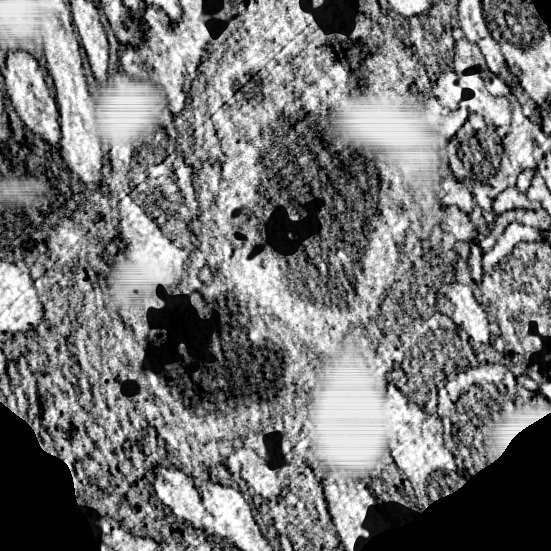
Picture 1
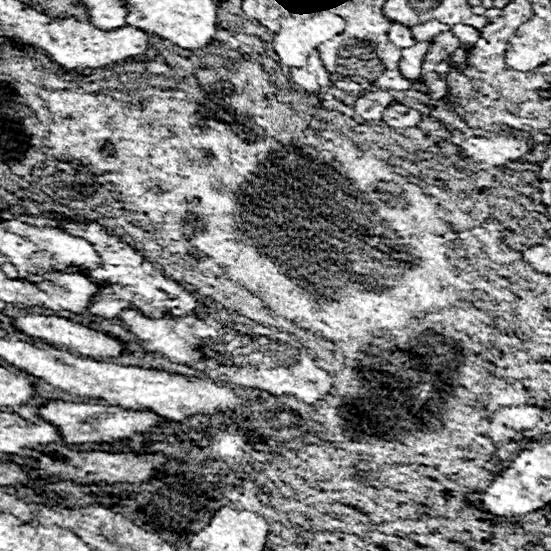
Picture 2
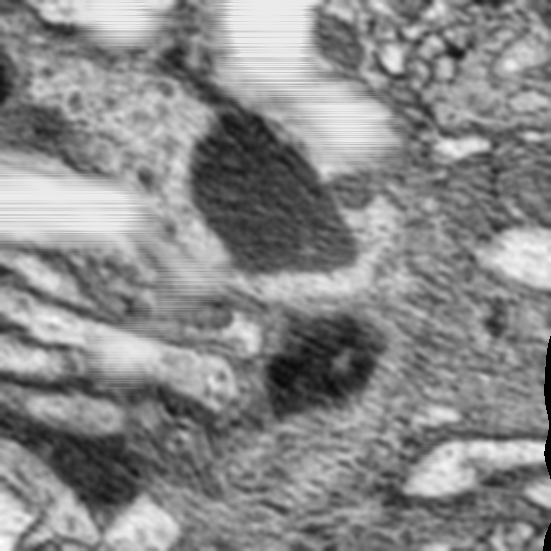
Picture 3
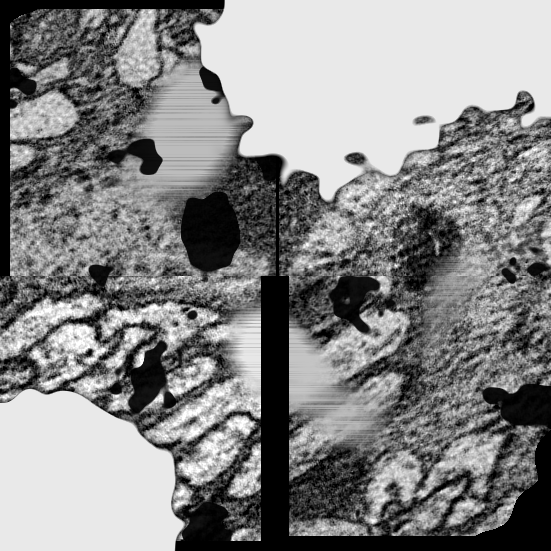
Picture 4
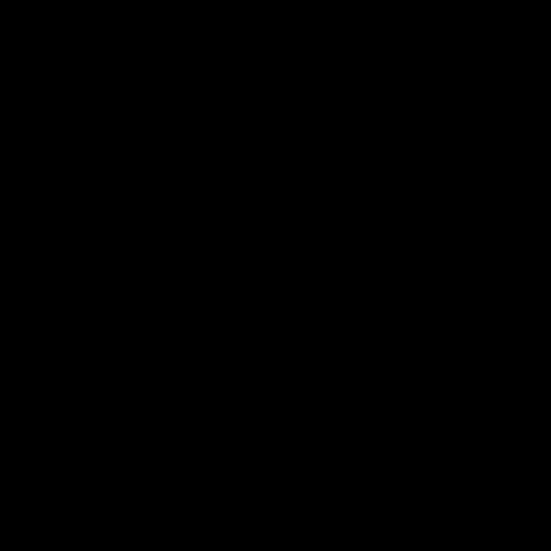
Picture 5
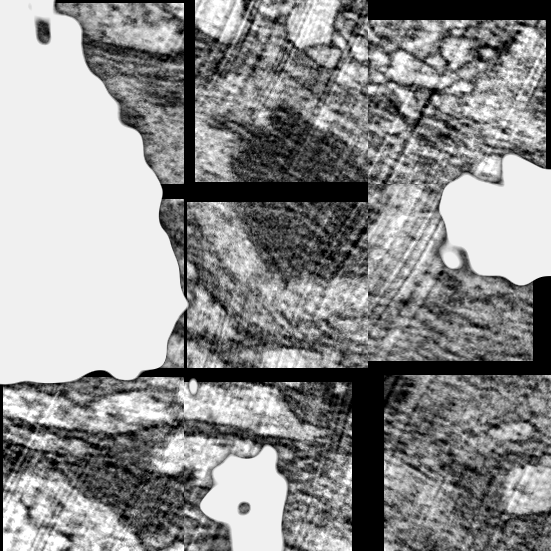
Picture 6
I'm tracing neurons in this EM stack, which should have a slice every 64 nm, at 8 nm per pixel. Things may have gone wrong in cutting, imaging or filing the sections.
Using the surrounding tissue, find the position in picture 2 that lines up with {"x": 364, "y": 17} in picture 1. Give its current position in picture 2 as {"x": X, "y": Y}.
{"x": 186, "y": 77}

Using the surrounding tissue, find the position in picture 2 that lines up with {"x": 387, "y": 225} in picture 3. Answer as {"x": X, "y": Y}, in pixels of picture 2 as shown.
{"x": 439, "y": 229}

